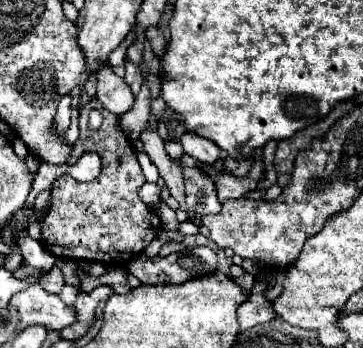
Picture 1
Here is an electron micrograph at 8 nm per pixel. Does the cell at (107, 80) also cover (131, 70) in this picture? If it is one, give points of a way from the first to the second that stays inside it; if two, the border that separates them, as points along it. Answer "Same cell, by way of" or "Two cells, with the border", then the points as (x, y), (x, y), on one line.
Two cells, with the border (124, 79), (126, 81), (126, 84), (130, 87), (130, 90), (136, 92)

